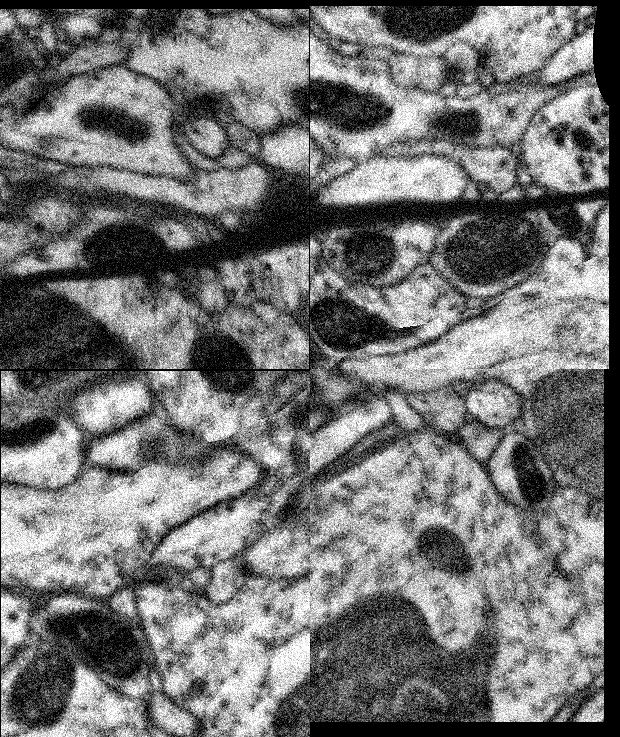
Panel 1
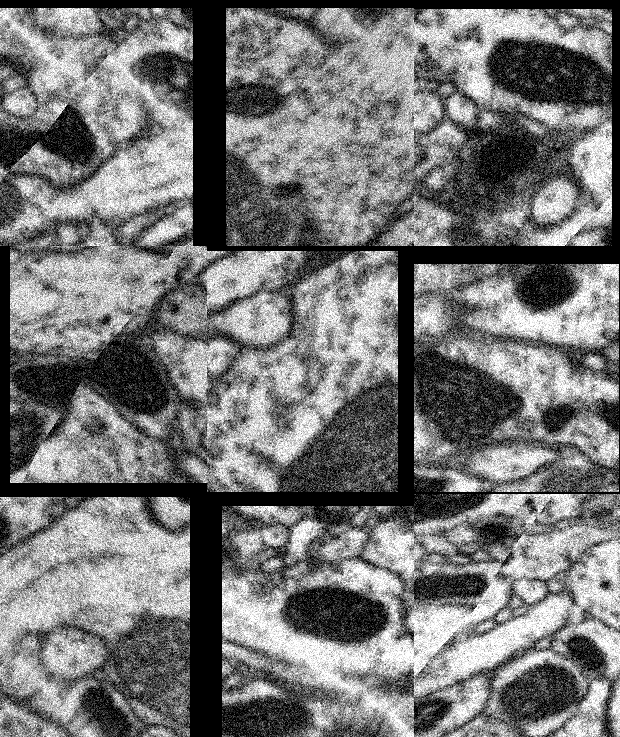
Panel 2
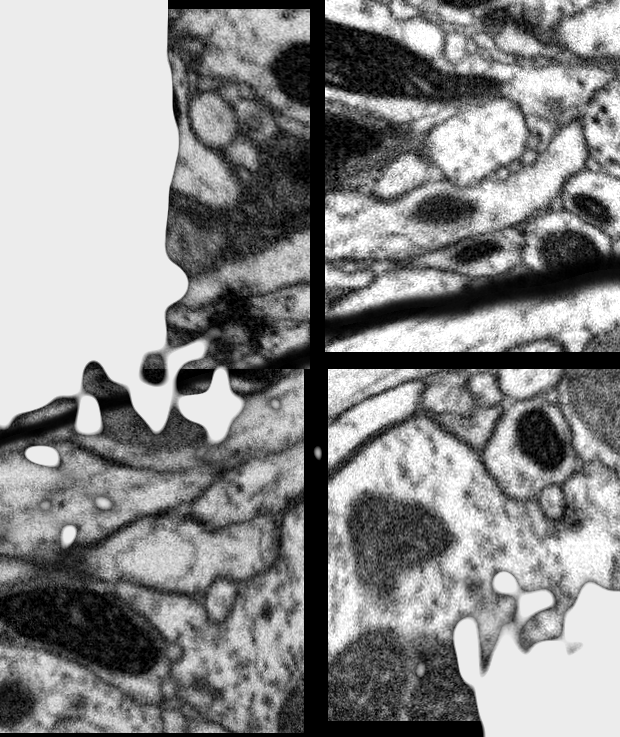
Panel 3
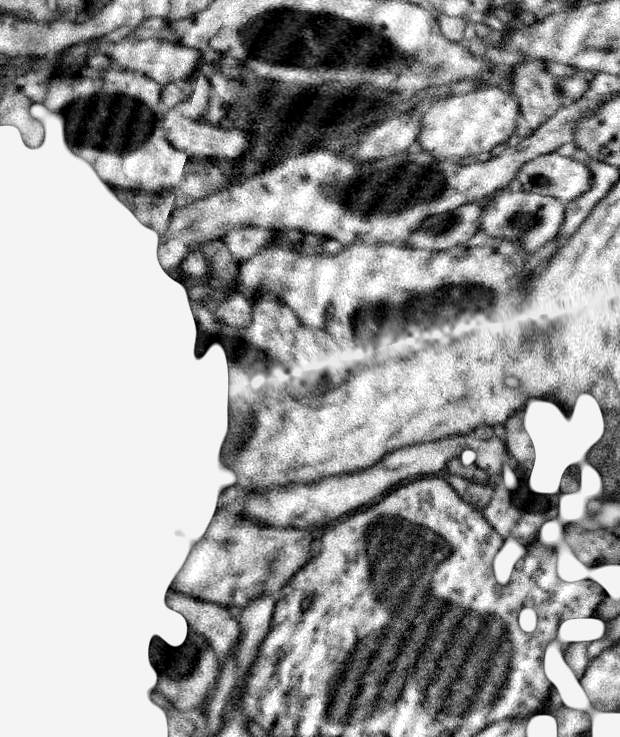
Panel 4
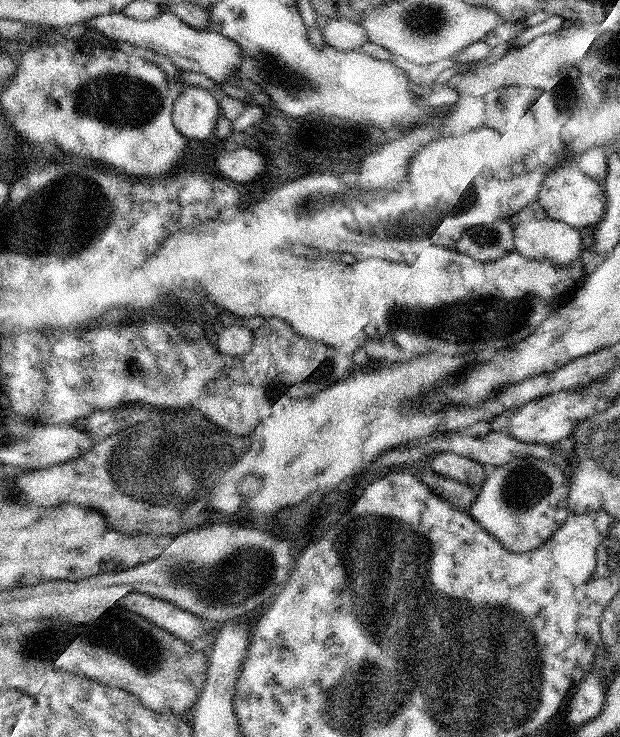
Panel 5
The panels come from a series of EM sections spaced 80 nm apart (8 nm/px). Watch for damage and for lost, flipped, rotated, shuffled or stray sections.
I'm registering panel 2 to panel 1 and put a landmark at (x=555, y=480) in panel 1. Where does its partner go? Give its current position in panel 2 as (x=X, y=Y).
(x=140, y=717)

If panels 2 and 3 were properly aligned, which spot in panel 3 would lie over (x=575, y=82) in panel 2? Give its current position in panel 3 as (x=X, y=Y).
(x=410, y=74)

